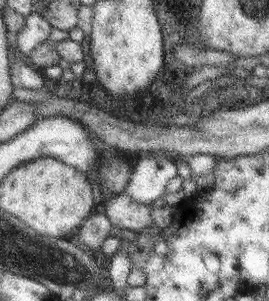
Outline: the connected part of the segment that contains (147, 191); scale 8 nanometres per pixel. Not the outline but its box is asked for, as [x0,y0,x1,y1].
[124,154,178,203]

